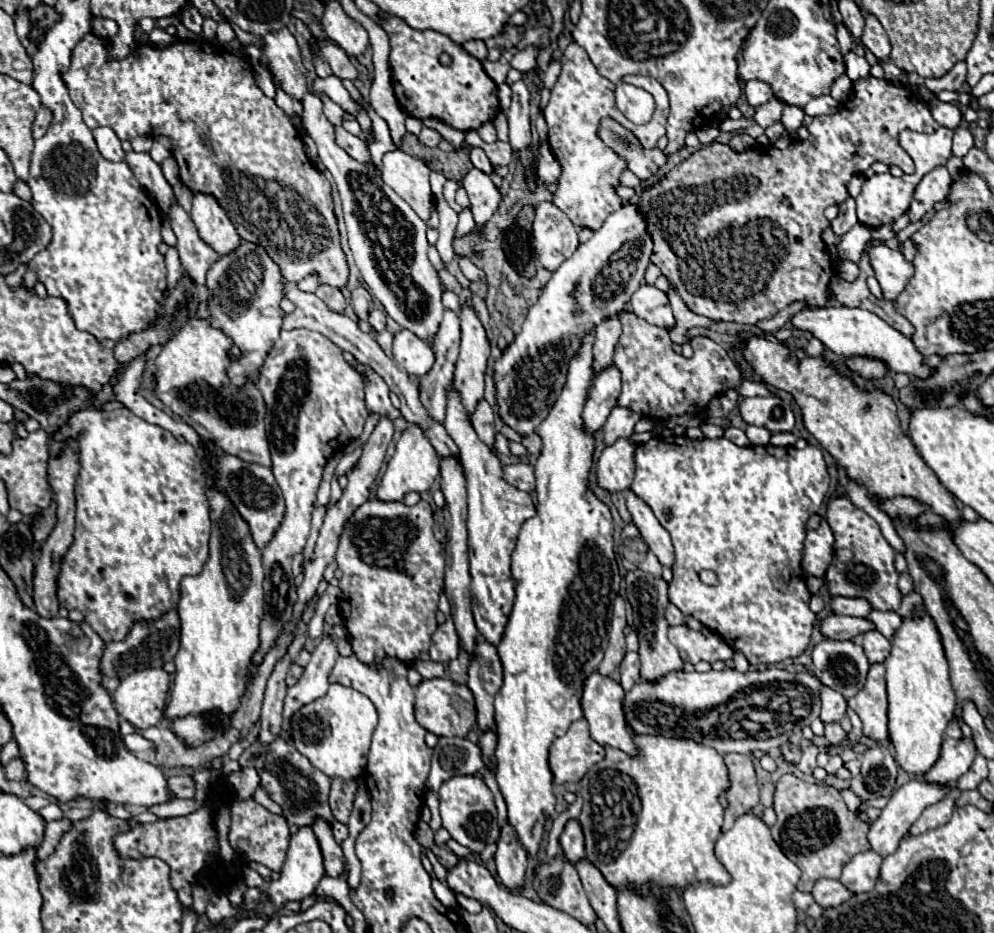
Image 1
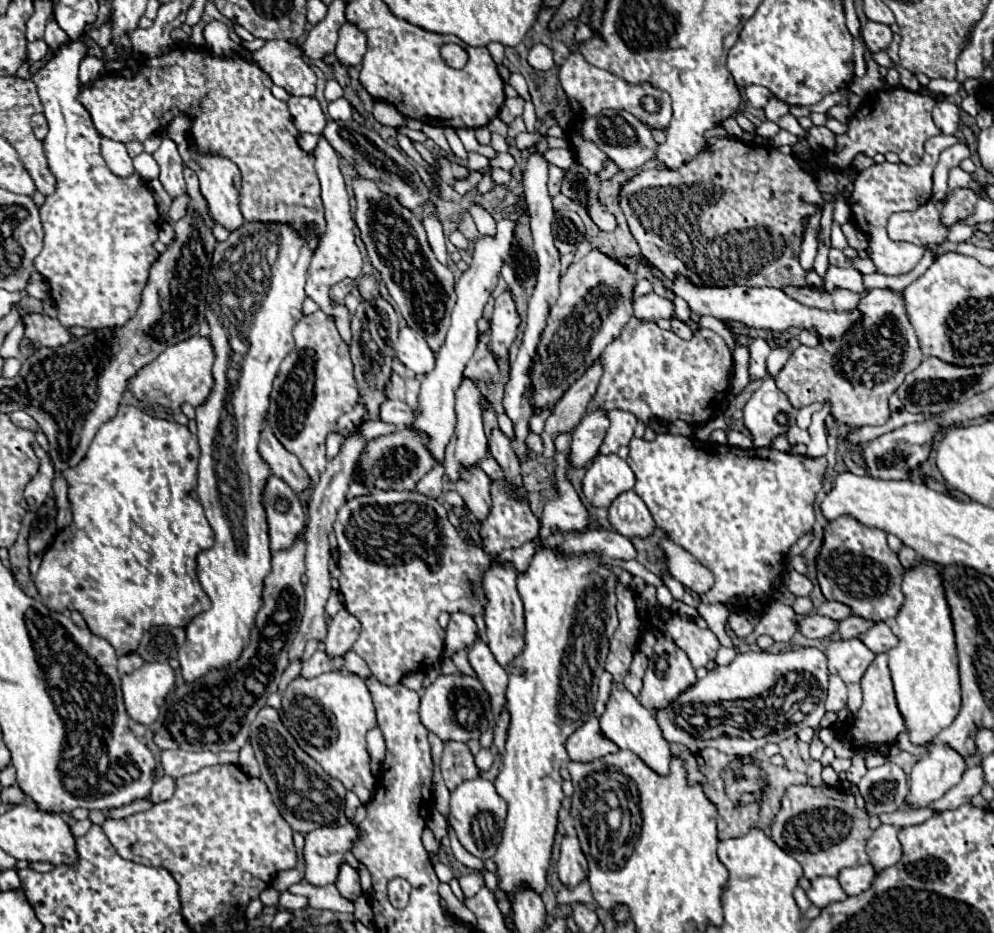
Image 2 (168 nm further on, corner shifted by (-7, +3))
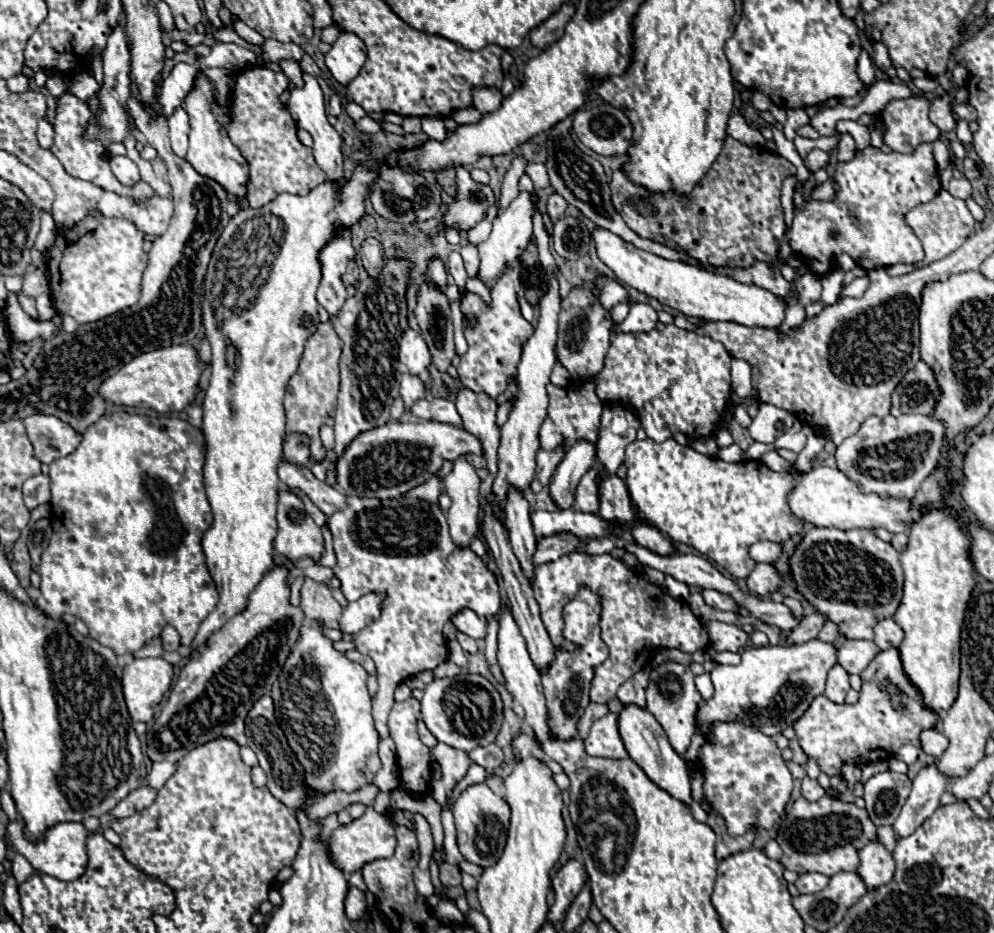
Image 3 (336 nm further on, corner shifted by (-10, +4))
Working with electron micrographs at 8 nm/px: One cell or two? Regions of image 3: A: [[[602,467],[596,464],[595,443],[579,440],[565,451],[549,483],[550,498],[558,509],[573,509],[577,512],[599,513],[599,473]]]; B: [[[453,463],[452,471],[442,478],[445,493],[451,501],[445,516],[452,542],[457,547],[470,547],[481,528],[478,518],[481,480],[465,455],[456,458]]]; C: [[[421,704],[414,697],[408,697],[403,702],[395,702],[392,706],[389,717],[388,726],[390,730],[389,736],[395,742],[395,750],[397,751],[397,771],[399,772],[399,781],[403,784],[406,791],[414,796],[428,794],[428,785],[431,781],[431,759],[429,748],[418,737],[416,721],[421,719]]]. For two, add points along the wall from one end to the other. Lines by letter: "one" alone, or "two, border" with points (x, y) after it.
A: two, border (595, 463), (577, 481), (577, 486), (573, 493), (572, 508)
B: one
C: one

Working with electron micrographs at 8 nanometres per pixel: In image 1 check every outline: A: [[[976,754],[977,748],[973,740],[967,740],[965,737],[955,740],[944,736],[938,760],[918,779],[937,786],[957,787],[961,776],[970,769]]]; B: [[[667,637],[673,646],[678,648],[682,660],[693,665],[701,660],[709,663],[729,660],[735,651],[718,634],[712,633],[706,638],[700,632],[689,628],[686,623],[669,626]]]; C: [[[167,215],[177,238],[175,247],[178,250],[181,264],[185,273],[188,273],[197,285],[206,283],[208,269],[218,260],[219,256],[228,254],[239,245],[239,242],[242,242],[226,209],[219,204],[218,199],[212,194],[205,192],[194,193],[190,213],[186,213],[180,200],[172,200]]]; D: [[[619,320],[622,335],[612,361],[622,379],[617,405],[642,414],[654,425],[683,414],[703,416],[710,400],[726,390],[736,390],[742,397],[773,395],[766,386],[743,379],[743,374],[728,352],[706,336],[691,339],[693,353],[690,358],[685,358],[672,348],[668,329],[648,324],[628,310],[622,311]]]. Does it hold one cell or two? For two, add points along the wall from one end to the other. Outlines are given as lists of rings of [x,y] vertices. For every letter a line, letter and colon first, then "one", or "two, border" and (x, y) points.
A: one
B: one
C: two, border (189, 213), (188, 215), (197, 232), (219, 255)
D: one

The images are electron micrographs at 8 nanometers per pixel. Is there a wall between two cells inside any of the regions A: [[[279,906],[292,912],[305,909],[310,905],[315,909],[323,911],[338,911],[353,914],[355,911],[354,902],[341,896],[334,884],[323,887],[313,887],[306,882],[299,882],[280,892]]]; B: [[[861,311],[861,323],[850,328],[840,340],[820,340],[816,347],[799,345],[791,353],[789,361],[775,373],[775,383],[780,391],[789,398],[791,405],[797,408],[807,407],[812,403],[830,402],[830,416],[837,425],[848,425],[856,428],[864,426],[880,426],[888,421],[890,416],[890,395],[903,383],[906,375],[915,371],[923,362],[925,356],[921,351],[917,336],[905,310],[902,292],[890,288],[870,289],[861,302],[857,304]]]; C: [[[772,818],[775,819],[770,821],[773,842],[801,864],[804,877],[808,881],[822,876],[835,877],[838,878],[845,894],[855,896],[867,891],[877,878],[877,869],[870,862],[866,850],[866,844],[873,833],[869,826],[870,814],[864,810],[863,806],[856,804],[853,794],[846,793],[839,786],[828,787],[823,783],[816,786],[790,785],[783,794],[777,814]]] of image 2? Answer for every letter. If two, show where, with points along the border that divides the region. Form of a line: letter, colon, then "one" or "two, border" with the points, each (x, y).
A: two, border (285, 890), (293, 894), (305, 896), (310, 904)
B: one
C: two, border (869, 862), (844, 867), (838, 873), (838, 877)

